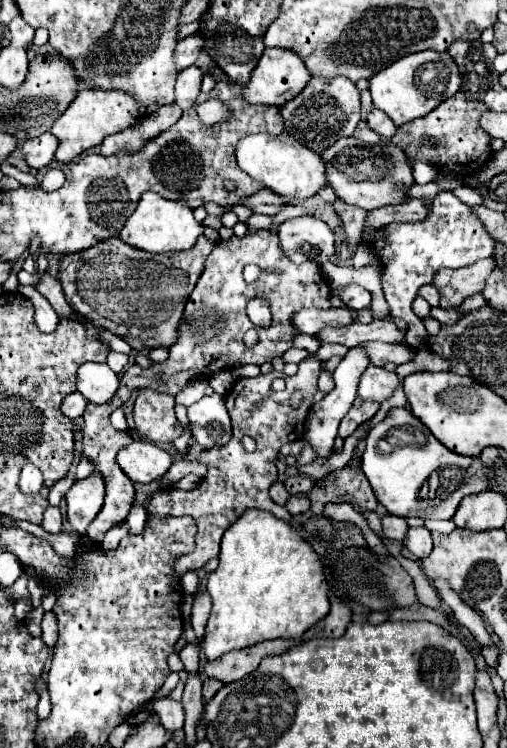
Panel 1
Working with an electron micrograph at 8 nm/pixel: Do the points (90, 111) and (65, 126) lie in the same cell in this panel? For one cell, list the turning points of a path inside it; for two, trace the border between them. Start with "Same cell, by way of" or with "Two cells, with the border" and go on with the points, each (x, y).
Same cell, by way of (76, 112)

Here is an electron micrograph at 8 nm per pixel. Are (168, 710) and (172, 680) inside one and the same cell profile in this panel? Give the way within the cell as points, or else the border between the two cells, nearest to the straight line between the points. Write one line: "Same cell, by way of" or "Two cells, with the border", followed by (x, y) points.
Two cells, with the border (150, 705), (152, 705), (155, 701), (169, 697)

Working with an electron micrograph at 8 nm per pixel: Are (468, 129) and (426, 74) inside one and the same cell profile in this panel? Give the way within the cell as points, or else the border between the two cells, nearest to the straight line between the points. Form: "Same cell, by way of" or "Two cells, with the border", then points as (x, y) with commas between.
Two cells, with the border (398, 127), (415, 120), (415, 118), (426, 116), (431, 110), (436, 110), (437, 106), (440, 106), (445, 100), (452, 98), (460, 91)

